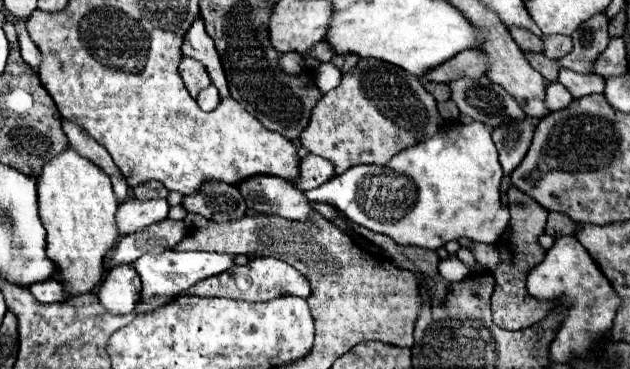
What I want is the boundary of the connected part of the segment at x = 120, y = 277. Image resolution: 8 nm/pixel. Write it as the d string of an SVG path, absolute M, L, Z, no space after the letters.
M128 266L112 268L106 278L100 284L98 298L106 312L114 316L126 316L132 314L138 300L140 300L140 278L138 274Z

